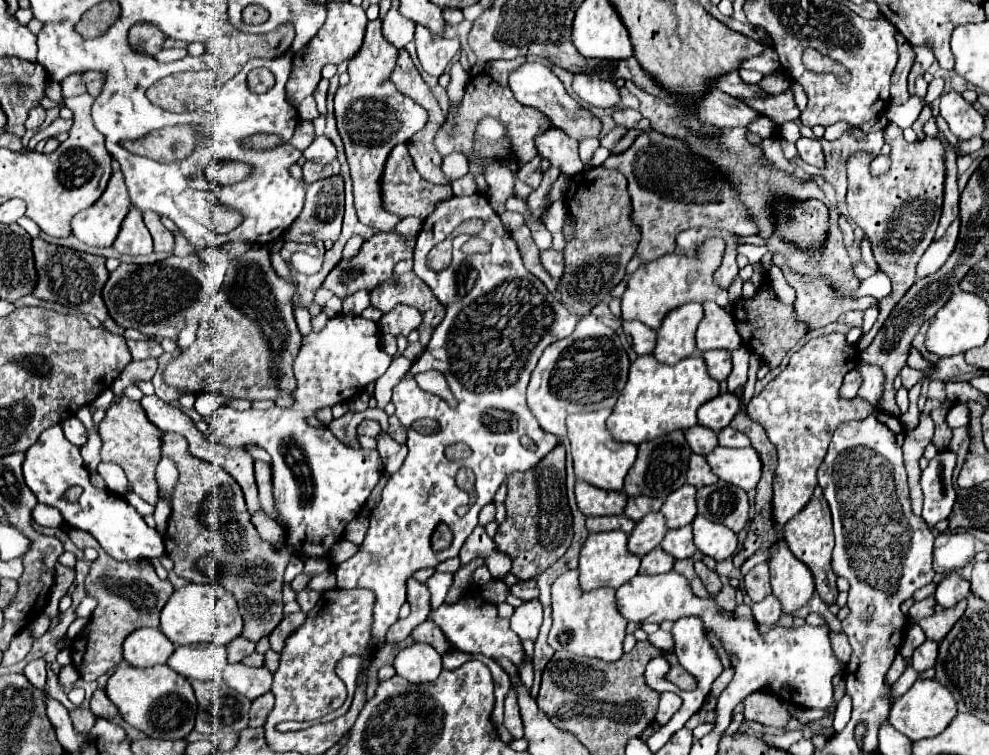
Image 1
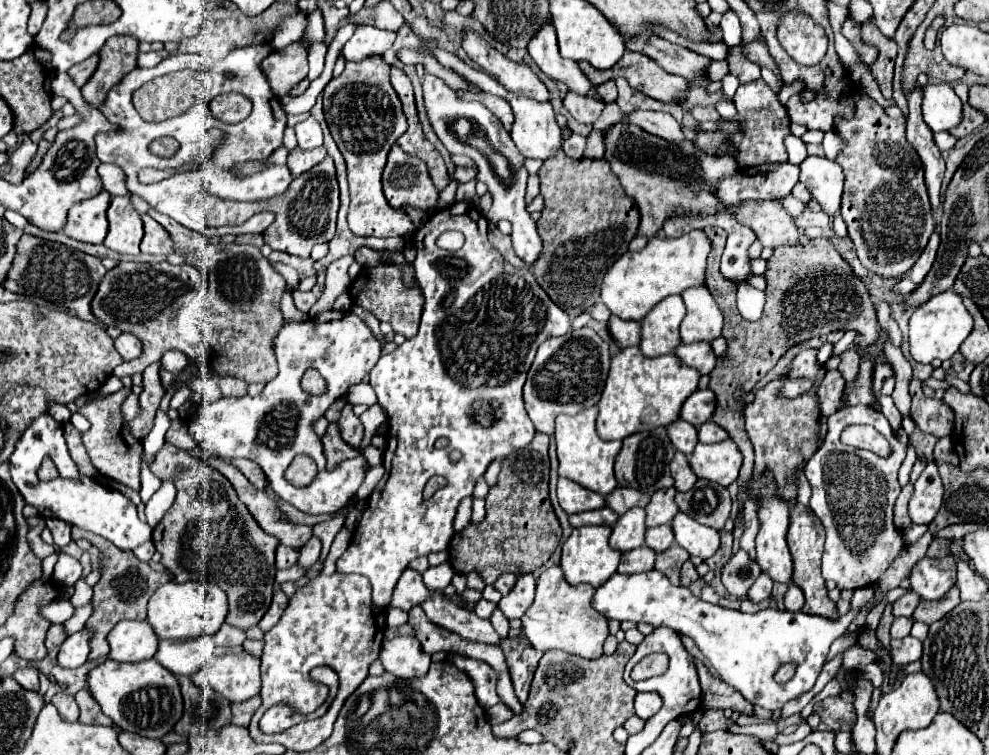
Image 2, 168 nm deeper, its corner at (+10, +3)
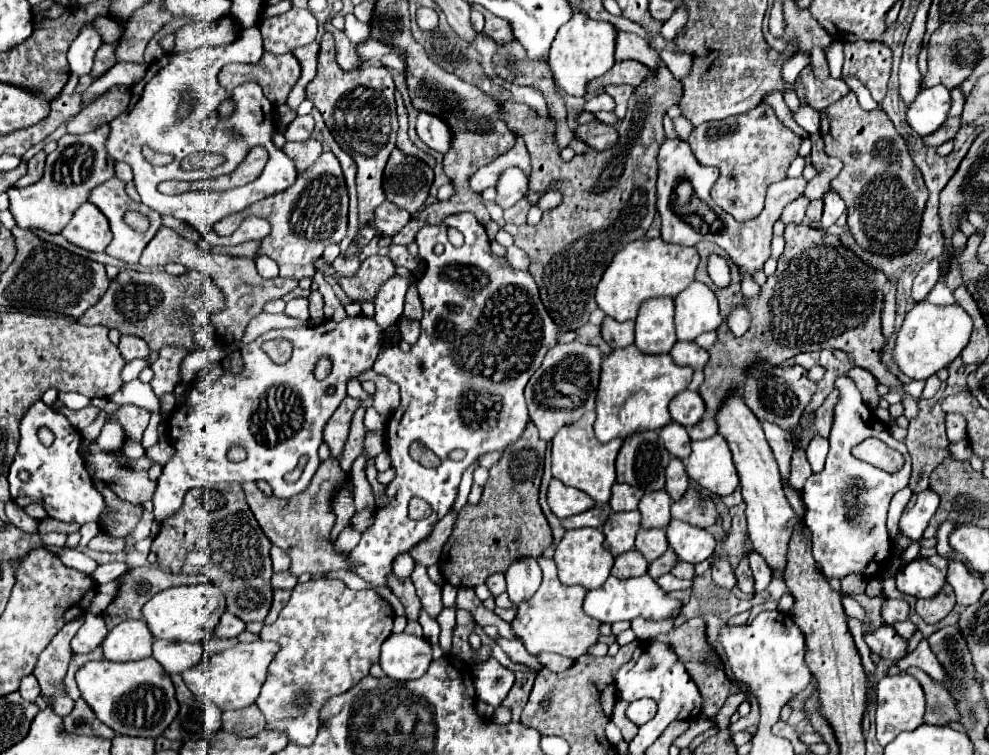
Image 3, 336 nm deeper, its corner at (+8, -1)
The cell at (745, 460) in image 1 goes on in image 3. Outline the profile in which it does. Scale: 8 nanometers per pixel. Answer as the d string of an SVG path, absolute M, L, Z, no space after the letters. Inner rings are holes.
M720 434L708 440L692 442L692 454L688 458L686 472L694 482L716 496L732 494L738 488L732 452Z

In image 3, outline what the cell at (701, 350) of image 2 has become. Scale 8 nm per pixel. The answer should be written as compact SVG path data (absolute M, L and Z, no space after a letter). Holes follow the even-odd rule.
M676 342L670 354L678 366L690 366L694 370L704 370L704 366L708 364L708 356L710 356L696 342Z

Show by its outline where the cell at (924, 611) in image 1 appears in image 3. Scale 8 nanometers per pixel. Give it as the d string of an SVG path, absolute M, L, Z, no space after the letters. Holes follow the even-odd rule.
M886 598L882 604L882 618L886 624L896 624L900 620L908 620L910 616L910 604L906 600L892 600Z

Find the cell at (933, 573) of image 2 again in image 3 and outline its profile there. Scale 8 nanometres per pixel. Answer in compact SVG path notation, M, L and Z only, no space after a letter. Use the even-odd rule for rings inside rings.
M942 556L916 558L902 566L896 574L896 586L900 592L916 598L932 598L946 584L948 560Z

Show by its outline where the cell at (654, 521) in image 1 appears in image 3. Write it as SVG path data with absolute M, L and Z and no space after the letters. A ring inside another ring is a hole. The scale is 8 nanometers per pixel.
M622 512L622 514L610 514L608 522L604 524L604 546L614 554L620 556L634 548L636 534L640 530L640 512Z

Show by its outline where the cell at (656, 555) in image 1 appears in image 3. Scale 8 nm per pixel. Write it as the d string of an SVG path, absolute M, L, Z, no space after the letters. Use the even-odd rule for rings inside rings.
M630 550L616 558L612 574L616 578L634 578L634 576L644 576L646 570L648 570L648 560L638 550Z

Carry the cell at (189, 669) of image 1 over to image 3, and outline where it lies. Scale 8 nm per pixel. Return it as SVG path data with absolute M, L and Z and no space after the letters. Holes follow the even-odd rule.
M154 642L154 658L164 666L168 674L182 674L194 668L202 660L202 644L188 642Z

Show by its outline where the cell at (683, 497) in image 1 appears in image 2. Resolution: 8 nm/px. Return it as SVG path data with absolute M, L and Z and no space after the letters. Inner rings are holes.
M664 488L652 494L646 506L646 526L660 526L672 522L672 518L678 514L674 494L676 494L674 488Z

